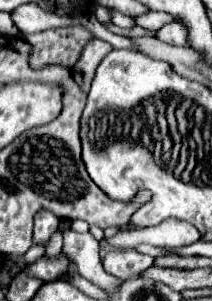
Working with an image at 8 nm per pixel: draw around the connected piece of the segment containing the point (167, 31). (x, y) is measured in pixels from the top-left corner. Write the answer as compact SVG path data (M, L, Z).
M171 22L165 24L159 32L157 38L167 42L167 44L175 44L175 46L185 46L187 44L187 28L181 22Z

